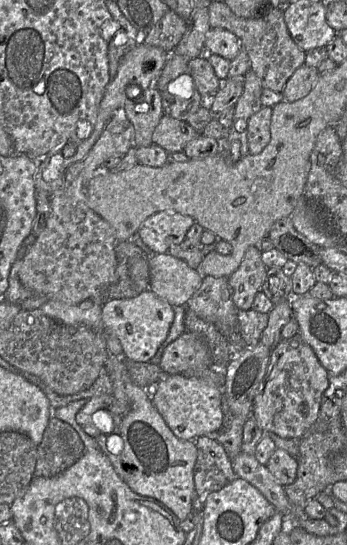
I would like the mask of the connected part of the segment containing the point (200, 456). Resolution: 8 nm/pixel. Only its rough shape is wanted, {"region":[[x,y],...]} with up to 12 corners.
{"region":[[212,436],[194,440],[196,497],[204,501],[235,479]]}

